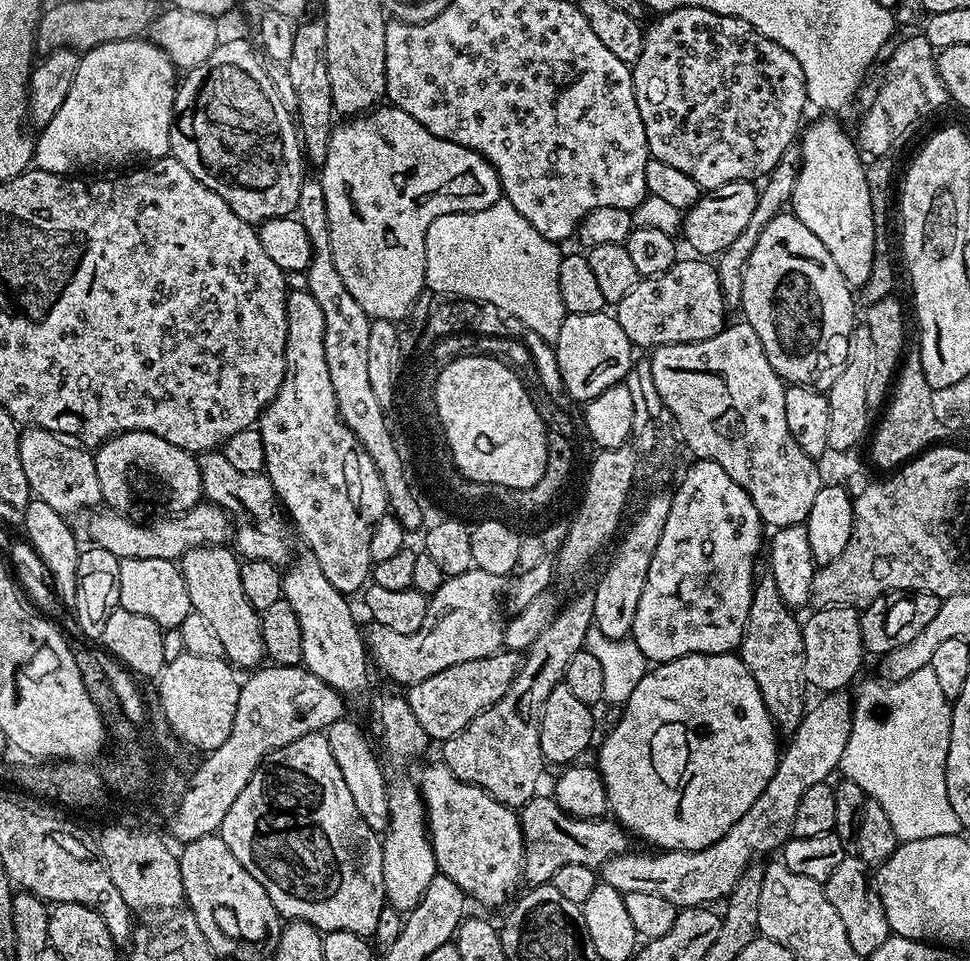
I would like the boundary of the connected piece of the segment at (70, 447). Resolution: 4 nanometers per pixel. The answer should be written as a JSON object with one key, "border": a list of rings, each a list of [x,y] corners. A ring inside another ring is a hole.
{"border":[[[28,426],[20,434],[18,458],[26,473],[29,493],[35,499],[46,502],[46,506],[58,510],[58,514],[72,518],[75,512],[84,512],[92,507],[95,509],[101,503],[98,470],[91,451],[69,442],[55,432]]]}

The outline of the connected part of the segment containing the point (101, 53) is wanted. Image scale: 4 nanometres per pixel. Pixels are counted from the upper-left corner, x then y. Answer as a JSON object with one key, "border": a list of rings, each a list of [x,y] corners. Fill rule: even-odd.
{"border":[[[137,38],[134,40],[119,40],[118,42],[112,42],[110,44],[103,44],[102,47],[91,48],[87,52],[83,53],[82,59],[76,65],[76,77],[74,78],[74,82],[70,86],[70,94],[66,94],[66,102],[62,102],[62,110],[58,110],[58,114],[54,114],[54,118],[50,118],[50,122],[47,126],[42,129],[39,129],[38,135],[34,140],[34,164],[39,171],[42,172],[52,172],[55,176],[64,176],[67,178],[75,177],[77,174],[84,174],[80,172],[96,172],[92,174],[104,174],[110,166],[118,166],[120,164],[126,164],[132,160],[142,160],[144,158],[148,160],[153,160],[153,162],[159,161],[164,157],[167,157],[170,152],[170,130],[172,129],[174,123],[174,111],[172,112],[172,107],[176,104],[176,76],[178,77],[178,70],[172,65],[172,59],[168,57],[160,48],[156,47],[155,43],[149,42],[147,44],[147,39]]]}

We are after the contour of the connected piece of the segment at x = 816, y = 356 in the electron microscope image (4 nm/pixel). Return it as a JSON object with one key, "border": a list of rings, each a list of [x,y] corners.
{"border":[[[779,214],[766,222],[757,245],[749,256],[744,268],[744,281],[739,307],[744,308],[743,319],[762,338],[762,350],[770,358],[770,366],[789,385],[800,384],[804,388],[814,388],[827,393],[838,374],[842,374],[848,360],[848,344],[858,323],[856,308],[852,305],[853,289],[842,278],[842,270],[834,266],[830,250],[802,226],[795,214]]]}

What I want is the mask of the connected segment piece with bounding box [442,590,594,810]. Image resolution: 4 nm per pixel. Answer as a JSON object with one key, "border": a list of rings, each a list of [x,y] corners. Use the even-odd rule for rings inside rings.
{"border":[[[594,591],[580,592],[568,605],[556,613],[550,626],[539,634],[526,651],[518,674],[513,678],[510,690],[500,701],[480,712],[453,737],[443,741],[442,763],[462,782],[486,790],[507,808],[519,810],[527,800],[537,795],[540,775],[546,769],[546,761],[540,745],[540,715],[550,690],[564,679],[566,665],[574,654],[587,645],[588,631],[592,629]]]}

